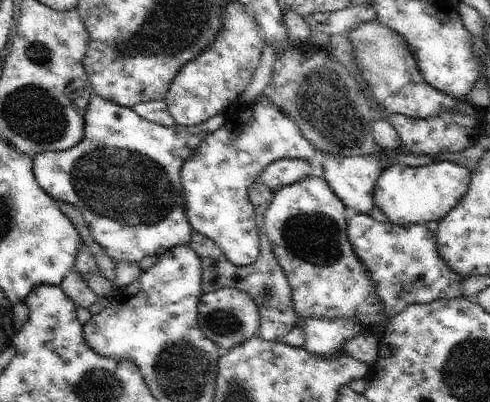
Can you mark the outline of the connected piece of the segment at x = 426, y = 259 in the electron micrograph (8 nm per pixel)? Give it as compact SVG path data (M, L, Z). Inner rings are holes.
M349 214L347 225L347 235L354 253L358 255L360 263L368 269L370 279L374 283L376 295L382 303L382 317L386 324L389 324L398 313L404 311L406 307L416 304L428 304L436 299L458 299L462 298L462 281L467 277L462 277L460 273L452 271L446 261L438 255L438 241L436 234L432 233L426 225L394 225L390 222L381 222L374 219L370 214Z

